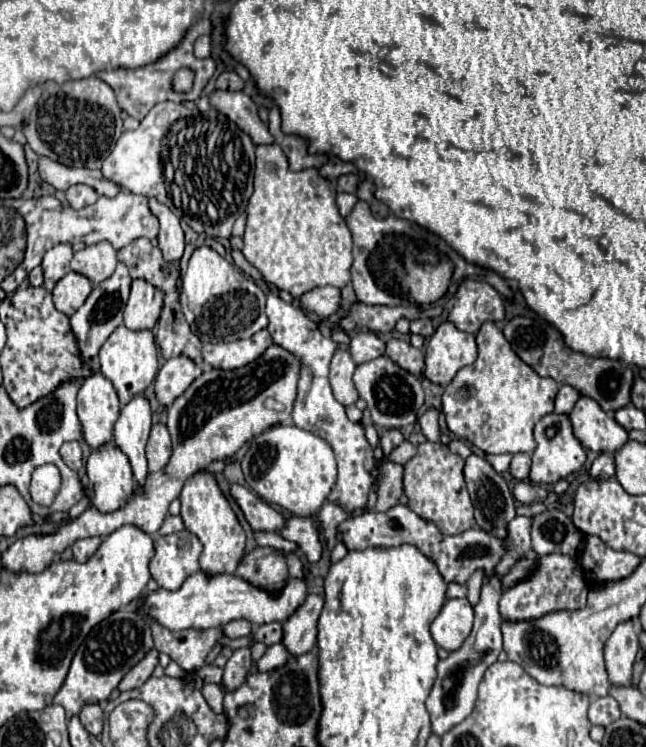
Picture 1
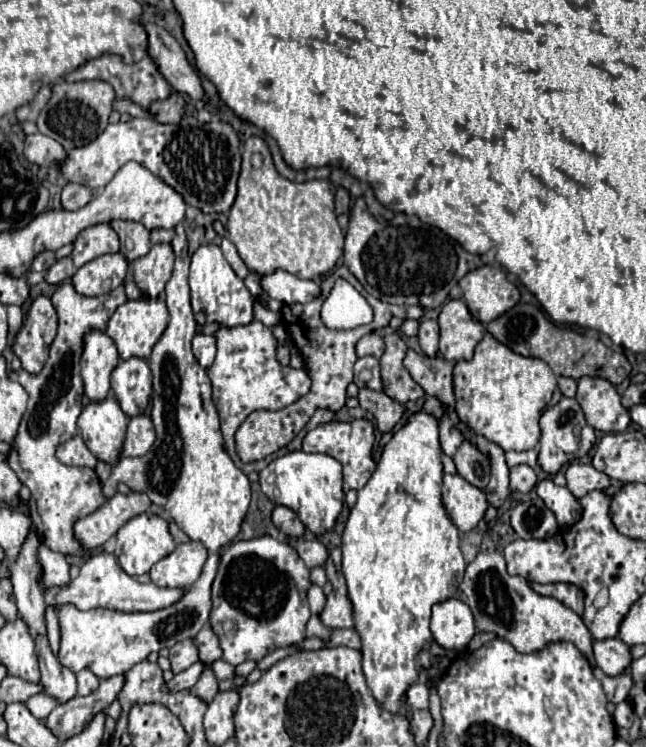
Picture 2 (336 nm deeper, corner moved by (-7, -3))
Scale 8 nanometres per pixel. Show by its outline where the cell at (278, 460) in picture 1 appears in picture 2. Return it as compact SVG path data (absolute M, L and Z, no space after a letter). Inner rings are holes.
M303 450L289 452L273 460L265 470L259 472L259 484L263 494L279 504L291 508L315 534L323 534L333 528L343 508L343 474L341 464L327 454L307 454Z

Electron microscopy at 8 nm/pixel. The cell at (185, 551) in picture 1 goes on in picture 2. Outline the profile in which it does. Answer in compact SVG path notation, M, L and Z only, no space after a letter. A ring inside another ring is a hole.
M185 542L185 544L177 544L177 548L165 556L163 560L159 560L149 576L151 582L157 586L191 586L201 570L203 564L207 562L209 552L201 542Z

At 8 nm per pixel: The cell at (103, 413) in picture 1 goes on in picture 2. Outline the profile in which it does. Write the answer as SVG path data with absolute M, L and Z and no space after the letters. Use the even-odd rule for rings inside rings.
M103 332L85 336L85 350L81 356L81 376L85 394L91 402L103 402L111 392L111 372L119 364L119 352L113 340Z

